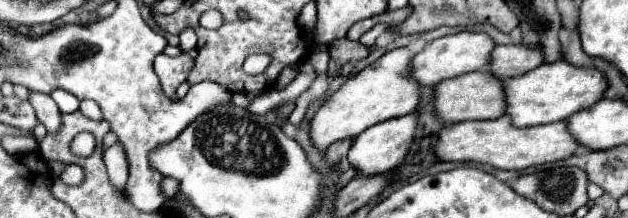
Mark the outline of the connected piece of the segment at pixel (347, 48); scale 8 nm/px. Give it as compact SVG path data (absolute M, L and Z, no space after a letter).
M336 40L330 44L330 68L328 76L336 78L340 68L350 60L362 60L370 54L372 48L362 46L360 42L348 42L348 40Z

